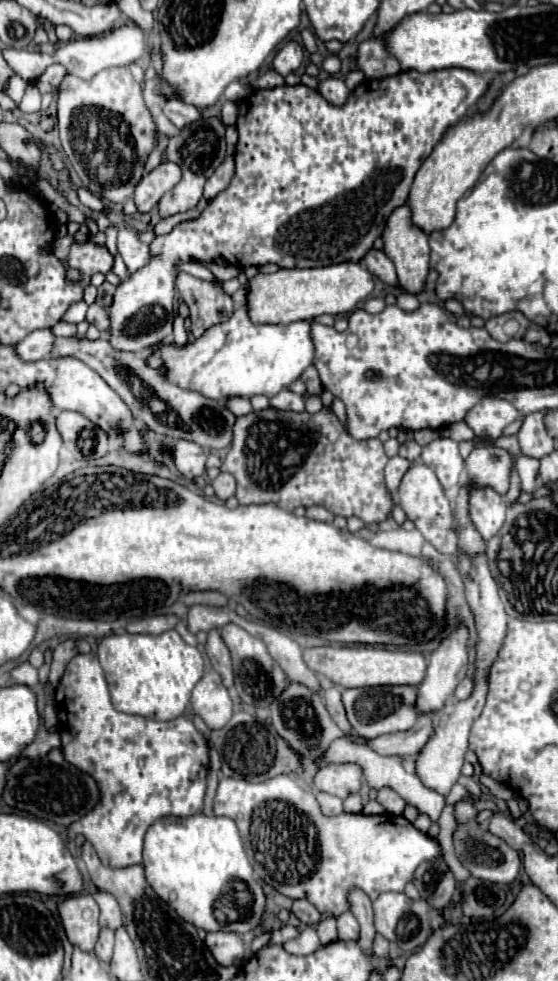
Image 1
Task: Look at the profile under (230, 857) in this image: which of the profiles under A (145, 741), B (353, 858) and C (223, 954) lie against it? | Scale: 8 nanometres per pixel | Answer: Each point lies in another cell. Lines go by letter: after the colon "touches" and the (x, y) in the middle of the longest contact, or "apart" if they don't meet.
A: touches (156, 820)
B: touches (239, 836)
C: touches (227, 931)

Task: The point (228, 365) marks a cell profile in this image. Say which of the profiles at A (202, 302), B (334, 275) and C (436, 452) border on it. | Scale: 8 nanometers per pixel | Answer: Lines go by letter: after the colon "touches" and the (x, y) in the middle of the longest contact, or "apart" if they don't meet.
A: touches (216, 324)
B: touches (272, 323)
C: apart

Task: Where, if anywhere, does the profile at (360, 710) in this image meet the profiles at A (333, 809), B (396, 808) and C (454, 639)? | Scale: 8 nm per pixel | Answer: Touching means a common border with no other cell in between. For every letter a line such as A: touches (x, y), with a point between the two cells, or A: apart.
A: apart
B: apart
C: touches (416, 700)

